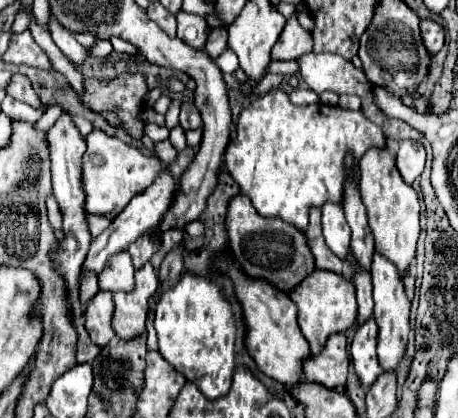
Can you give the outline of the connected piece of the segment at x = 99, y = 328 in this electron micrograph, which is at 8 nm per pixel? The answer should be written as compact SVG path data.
M100 290L86 308L86 330L92 342L98 344L100 348L116 338L114 328L112 328L112 316L114 316L112 294Z

